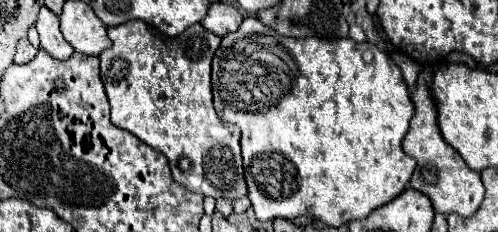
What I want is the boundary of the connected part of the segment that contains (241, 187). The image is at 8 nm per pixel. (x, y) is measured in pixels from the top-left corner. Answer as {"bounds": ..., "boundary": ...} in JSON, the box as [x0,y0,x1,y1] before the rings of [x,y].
{"bounds":[100,20,246,200],"boundary":[[[132,20],[116,28],[108,28],[108,38],[112,40],[112,48],[100,54],[100,70],[112,108],[112,124],[128,130],[144,144],[162,152],[170,162],[174,180],[186,186],[190,192],[228,200],[244,198],[246,180],[240,154],[240,130],[238,126],[222,126],[222,120],[212,106],[210,64],[214,52],[218,50],[220,38],[204,30],[202,24],[194,24],[184,34],[170,38],[156,28],[150,28],[150,24],[142,20]]]}

